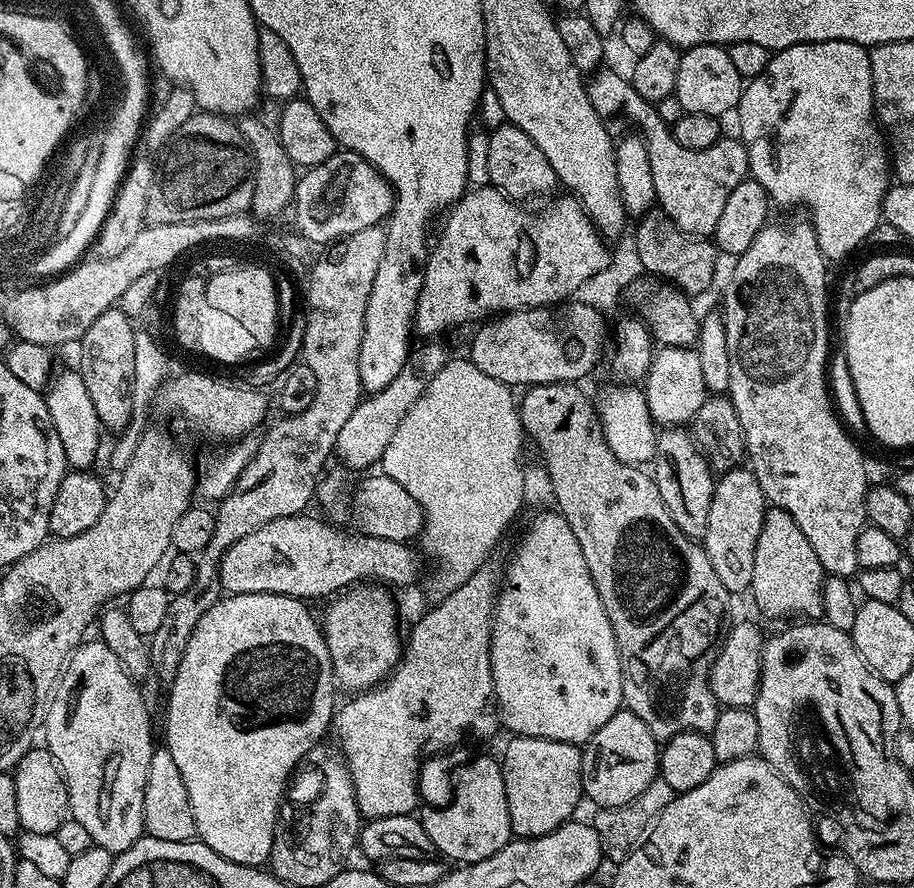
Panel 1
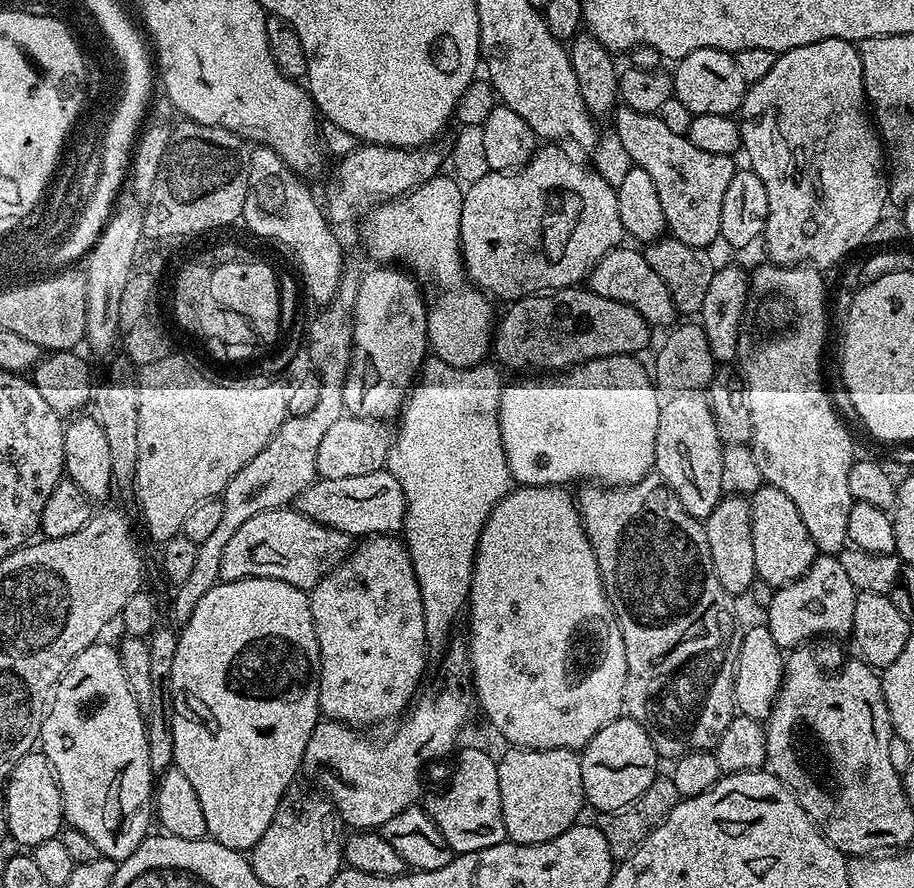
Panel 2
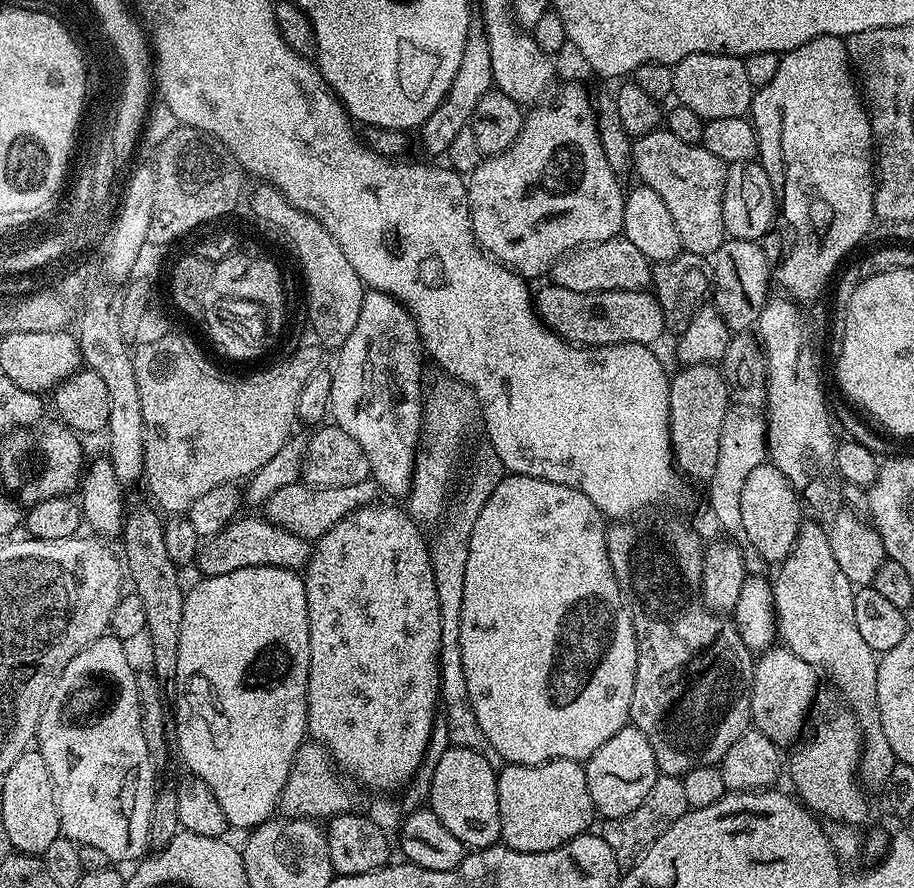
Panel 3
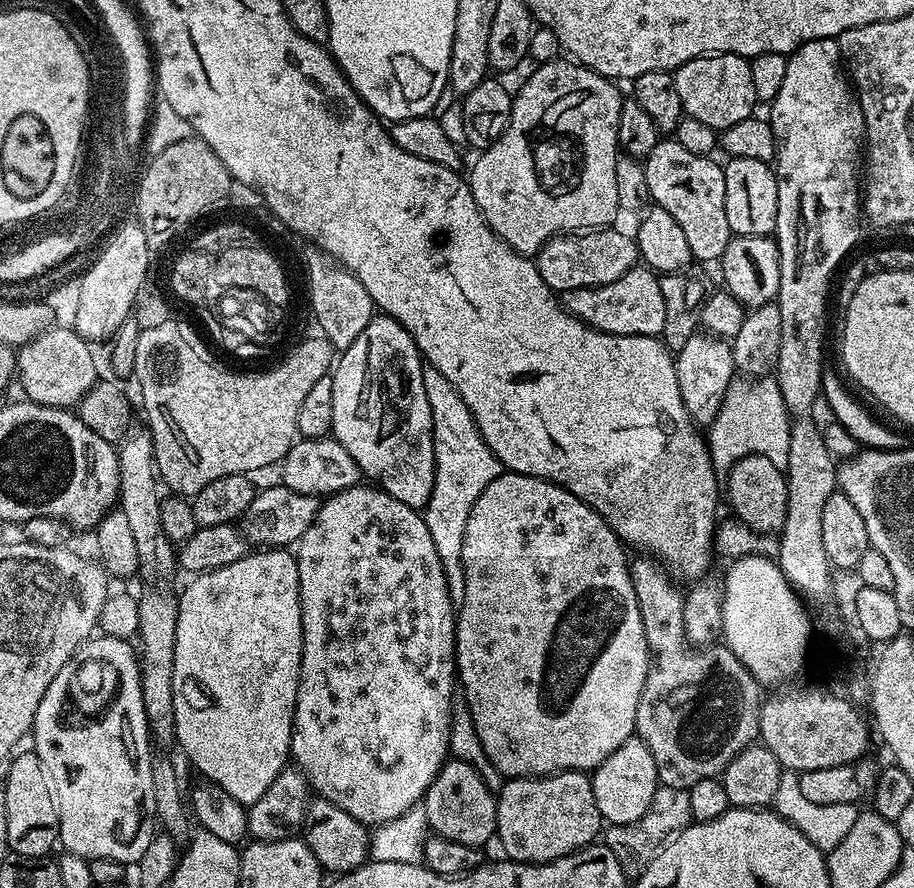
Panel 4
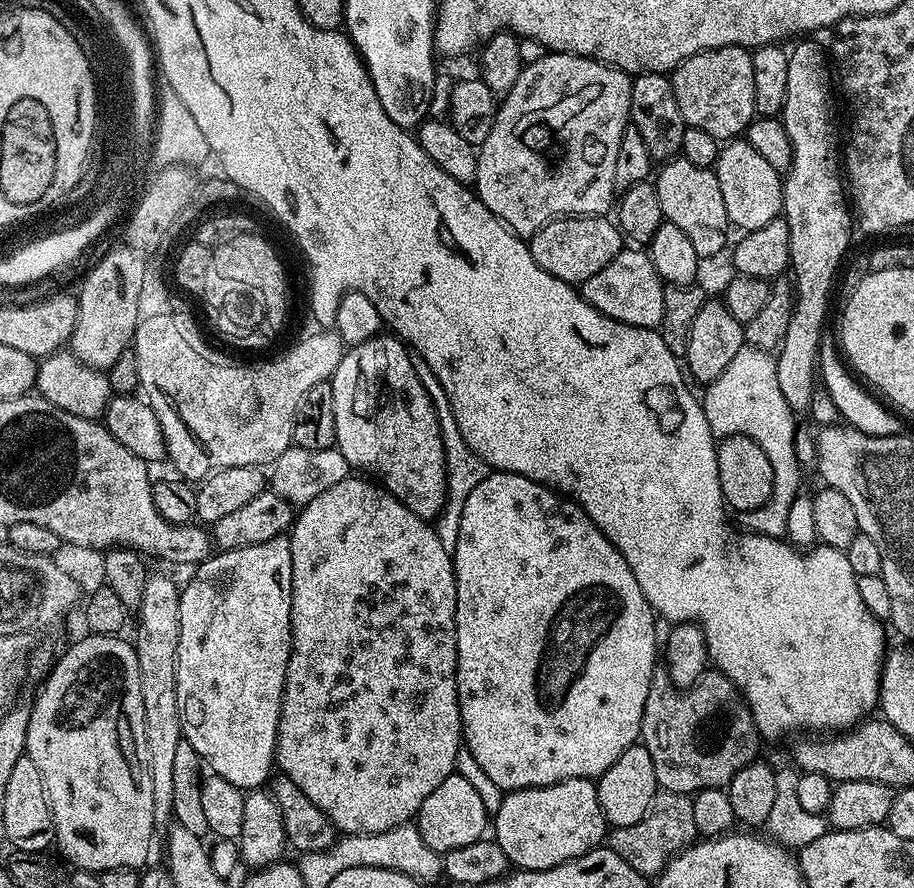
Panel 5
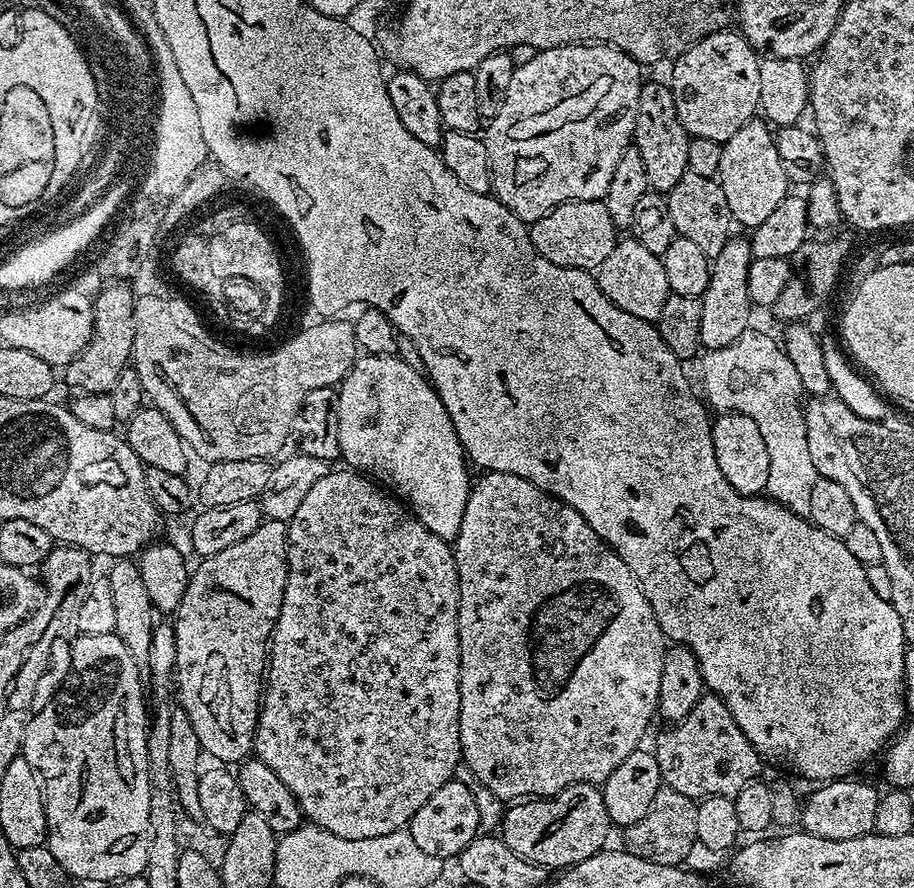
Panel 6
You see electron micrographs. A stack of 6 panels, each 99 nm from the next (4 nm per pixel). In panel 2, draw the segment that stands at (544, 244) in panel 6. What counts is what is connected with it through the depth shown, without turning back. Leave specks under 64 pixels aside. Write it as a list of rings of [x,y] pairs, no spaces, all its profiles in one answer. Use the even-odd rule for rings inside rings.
[[[627,246],[610,250],[596,261],[591,272],[588,273],[586,287],[594,294],[602,294],[602,298],[614,298],[614,302],[634,306],[634,310],[638,310],[638,314],[646,318],[649,326],[668,323],[671,325],[677,319],[678,313],[670,298],[670,290],[666,290],[666,282],[662,282],[662,278],[658,278],[658,274],[650,270],[650,262],[646,262],[643,251],[635,252]]]

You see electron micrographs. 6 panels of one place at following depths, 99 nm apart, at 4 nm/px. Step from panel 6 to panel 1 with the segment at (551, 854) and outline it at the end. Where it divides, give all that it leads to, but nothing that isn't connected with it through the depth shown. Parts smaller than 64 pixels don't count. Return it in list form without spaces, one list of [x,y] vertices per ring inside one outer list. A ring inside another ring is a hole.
[[[518,735],[509,739],[500,769],[506,782],[510,826],[517,837],[545,836],[577,815],[576,807],[584,796],[580,781],[580,754],[577,745],[557,740]]]

